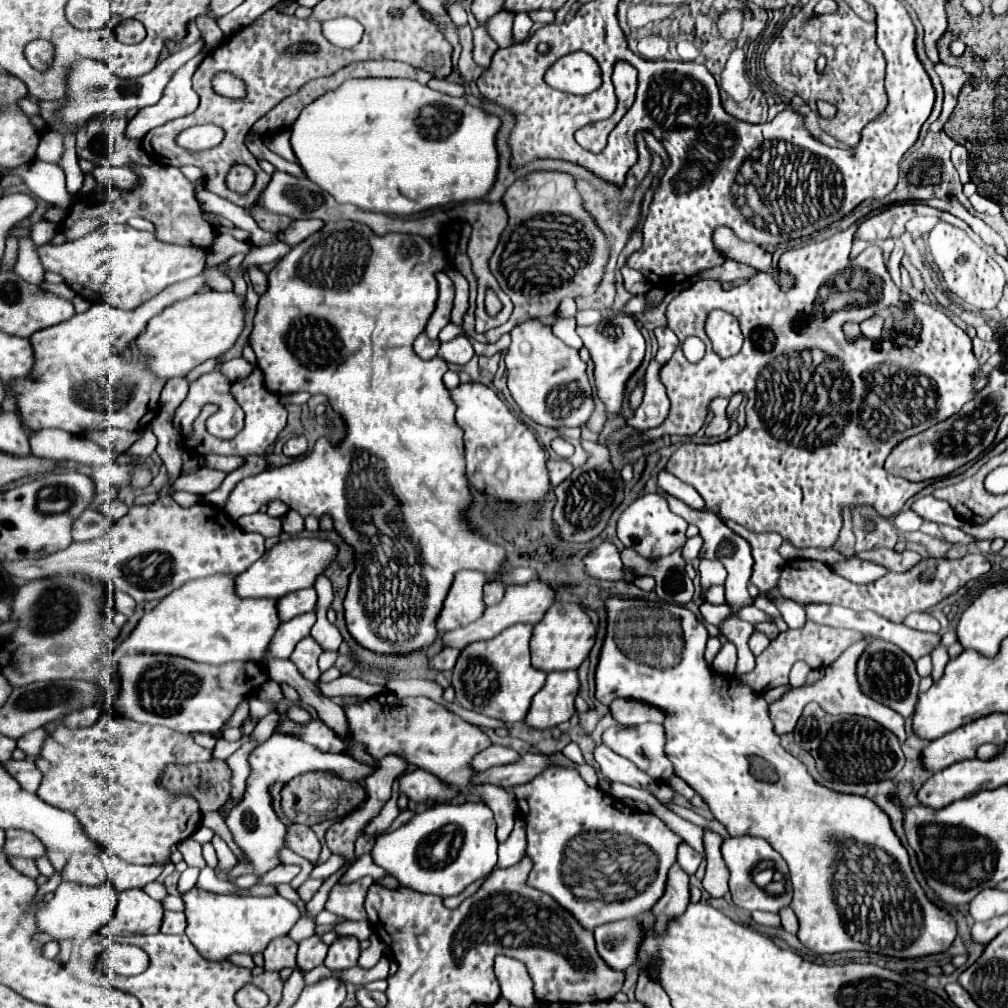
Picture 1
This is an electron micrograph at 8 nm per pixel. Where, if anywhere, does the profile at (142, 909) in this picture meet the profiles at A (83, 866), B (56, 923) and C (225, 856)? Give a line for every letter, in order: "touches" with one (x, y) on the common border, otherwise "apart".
A: apart
B: touches (113, 915)
C: apart

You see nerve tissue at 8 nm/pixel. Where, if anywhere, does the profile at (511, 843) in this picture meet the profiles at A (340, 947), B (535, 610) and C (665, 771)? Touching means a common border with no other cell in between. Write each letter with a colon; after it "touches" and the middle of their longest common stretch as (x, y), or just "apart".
A: apart
B: apart
C: apart

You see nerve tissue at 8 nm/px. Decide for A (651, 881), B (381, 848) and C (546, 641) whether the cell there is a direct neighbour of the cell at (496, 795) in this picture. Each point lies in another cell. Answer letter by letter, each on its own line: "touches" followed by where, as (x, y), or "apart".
A: touches (516, 801)
B: touches (494, 820)
C: apart

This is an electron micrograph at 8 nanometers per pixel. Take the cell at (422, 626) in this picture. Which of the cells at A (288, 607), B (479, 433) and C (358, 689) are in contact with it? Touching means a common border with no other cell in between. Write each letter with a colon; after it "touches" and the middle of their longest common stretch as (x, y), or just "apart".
A: apart
B: touches (463, 435)
C: apart

